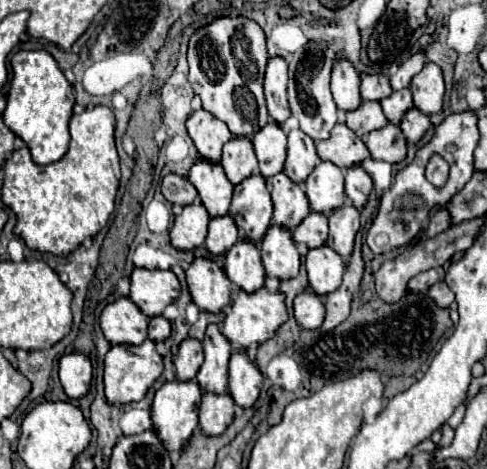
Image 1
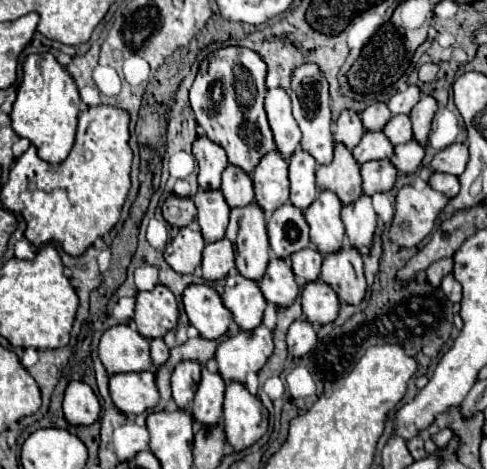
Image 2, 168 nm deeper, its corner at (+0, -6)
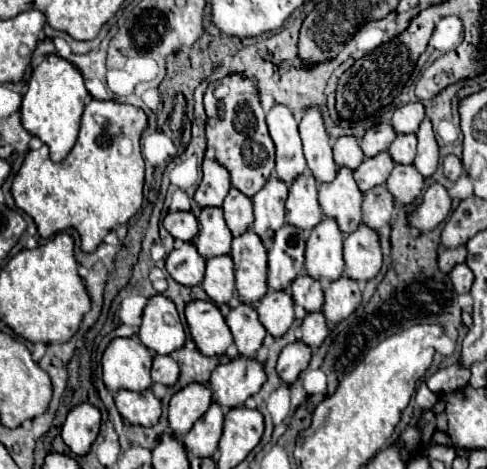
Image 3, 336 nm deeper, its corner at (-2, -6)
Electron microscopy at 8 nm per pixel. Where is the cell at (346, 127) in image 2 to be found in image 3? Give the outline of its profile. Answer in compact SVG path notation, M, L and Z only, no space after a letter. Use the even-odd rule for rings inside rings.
M343 135L343 137L335 139L333 157L335 157L337 167L343 167L343 165L349 169L359 167L359 163L363 161L363 151L359 145L359 139L351 137L351 135Z

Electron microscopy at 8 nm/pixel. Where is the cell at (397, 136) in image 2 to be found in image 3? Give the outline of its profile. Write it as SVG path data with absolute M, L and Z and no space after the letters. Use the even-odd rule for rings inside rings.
M399 133L389 145L389 155L393 157L393 161L409 165L415 159L415 147L417 147L417 137L413 133Z

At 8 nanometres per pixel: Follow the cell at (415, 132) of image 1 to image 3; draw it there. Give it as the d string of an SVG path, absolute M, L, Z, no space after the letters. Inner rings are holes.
M395 163L389 179L387 179L387 189L393 193L397 205L405 207L409 205L423 189L423 175L415 169L415 165L401 165Z

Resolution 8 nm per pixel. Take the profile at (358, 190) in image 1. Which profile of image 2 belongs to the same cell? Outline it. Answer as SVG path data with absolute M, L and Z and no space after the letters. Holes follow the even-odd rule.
M361 195L357 203L343 207L341 211L341 221L345 225L345 235L347 243L363 253L363 249L371 249L373 245L373 235L375 235L375 225L377 225L377 215L371 205L371 197Z

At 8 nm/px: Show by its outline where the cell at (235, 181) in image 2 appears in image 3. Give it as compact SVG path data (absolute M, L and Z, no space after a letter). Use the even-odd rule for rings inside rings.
M231 187L229 195L225 197L225 203L223 203L223 213L225 213L225 221L231 229L231 233L241 235L253 223L253 201L251 201L251 197L243 195L239 189Z

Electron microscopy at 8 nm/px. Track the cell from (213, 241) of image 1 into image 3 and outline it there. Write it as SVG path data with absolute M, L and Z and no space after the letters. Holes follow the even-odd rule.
M229 255L207 259L207 271L201 287L207 291L213 303L227 303L235 291L233 261Z

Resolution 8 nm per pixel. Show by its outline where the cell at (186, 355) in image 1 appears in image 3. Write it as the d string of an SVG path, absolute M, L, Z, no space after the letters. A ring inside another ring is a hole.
M193 381L187 387L179 389L169 403L169 425L175 437L187 433L193 423L207 411L213 399L213 391L209 385Z

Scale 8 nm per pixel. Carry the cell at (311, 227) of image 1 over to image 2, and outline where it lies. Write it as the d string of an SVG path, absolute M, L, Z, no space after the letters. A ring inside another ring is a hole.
M307 247L307 249L301 249L291 255L291 269L293 269L295 277L299 277L301 281L313 283L313 281L319 281L321 261L323 261L323 257L313 247Z

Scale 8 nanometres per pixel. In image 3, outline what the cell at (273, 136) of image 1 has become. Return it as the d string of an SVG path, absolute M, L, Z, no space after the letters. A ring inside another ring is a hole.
M271 175L261 191L253 195L253 229L263 239L265 247L271 245L271 235L285 223L285 199L287 185L277 175Z

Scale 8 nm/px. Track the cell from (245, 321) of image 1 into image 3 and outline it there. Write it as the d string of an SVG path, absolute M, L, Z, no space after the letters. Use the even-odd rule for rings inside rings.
M237 355L235 359L217 365L217 369L211 373L211 387L213 387L213 399L225 407L237 407L243 405L247 397L255 395L261 385L267 381L265 365L257 357L243 357Z

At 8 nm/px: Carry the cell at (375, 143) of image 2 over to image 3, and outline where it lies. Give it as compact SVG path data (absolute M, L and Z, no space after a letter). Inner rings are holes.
M381 151L379 155L375 157L369 157L369 159L363 159L363 163L355 169L355 181L357 181L357 187L361 191L367 191L375 185L383 185L387 181L387 175L391 173L391 167L393 167L393 159L387 151Z

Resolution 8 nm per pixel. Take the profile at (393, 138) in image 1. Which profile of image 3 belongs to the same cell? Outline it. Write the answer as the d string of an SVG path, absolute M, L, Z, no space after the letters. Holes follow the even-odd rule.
M377 185L363 193L363 223L373 229L391 221L393 213L393 195L385 185Z

